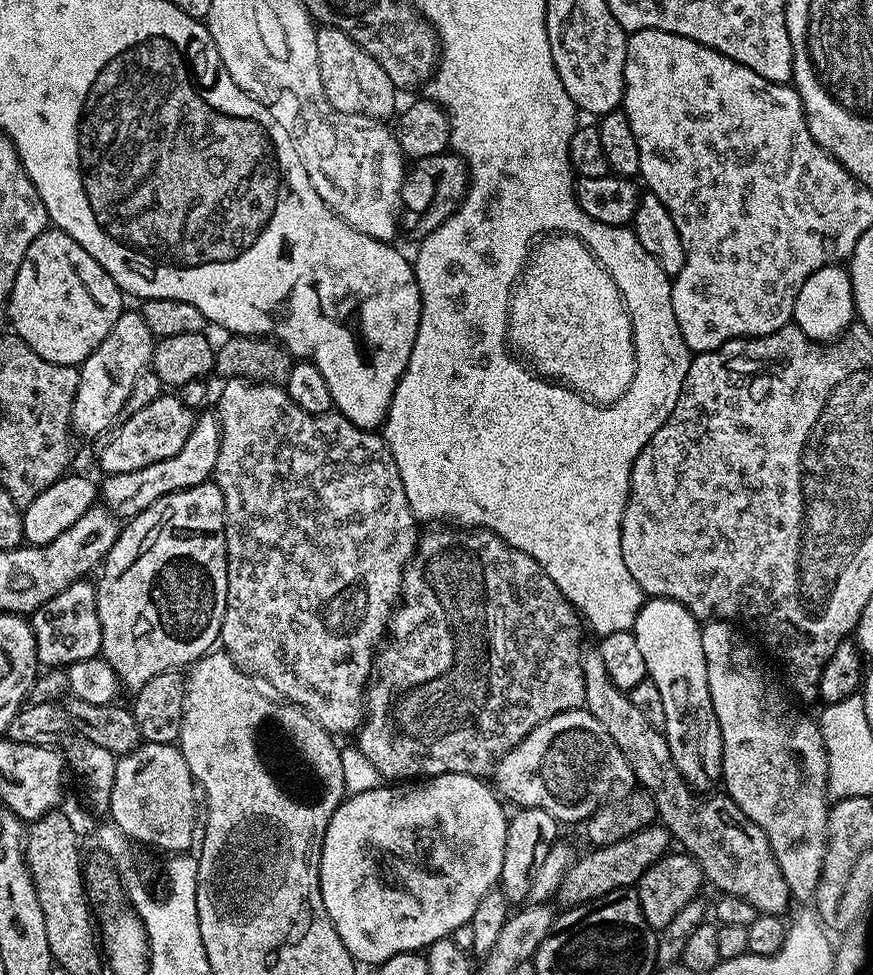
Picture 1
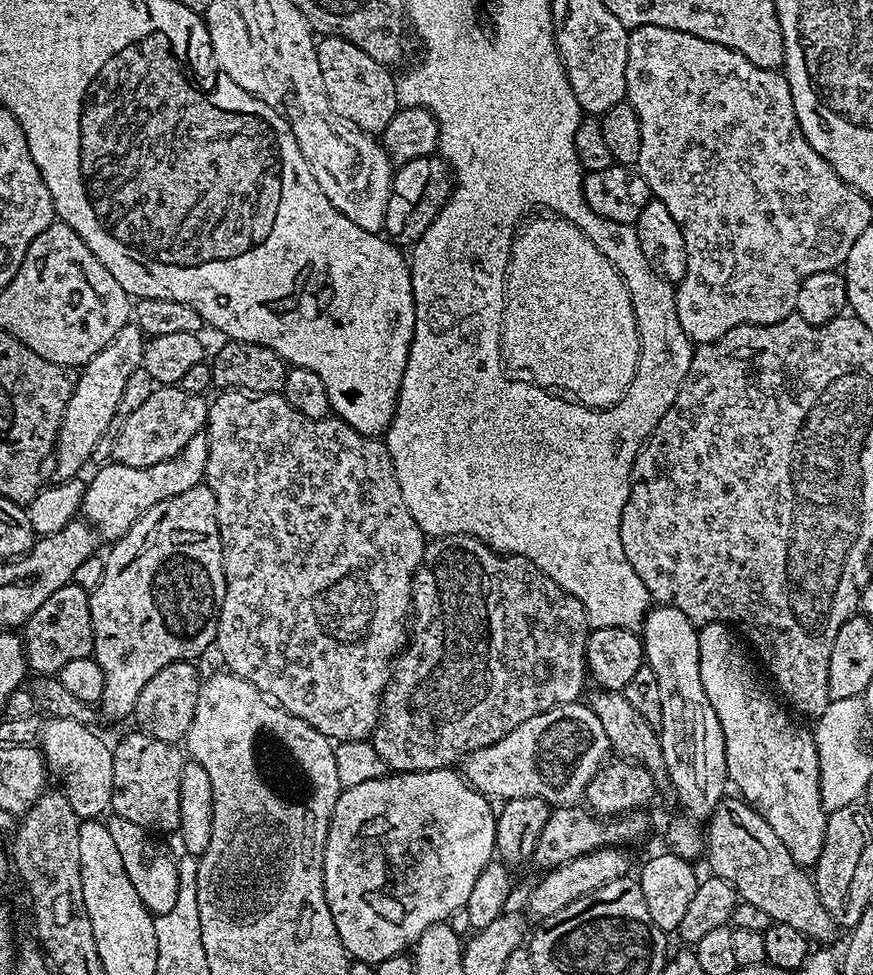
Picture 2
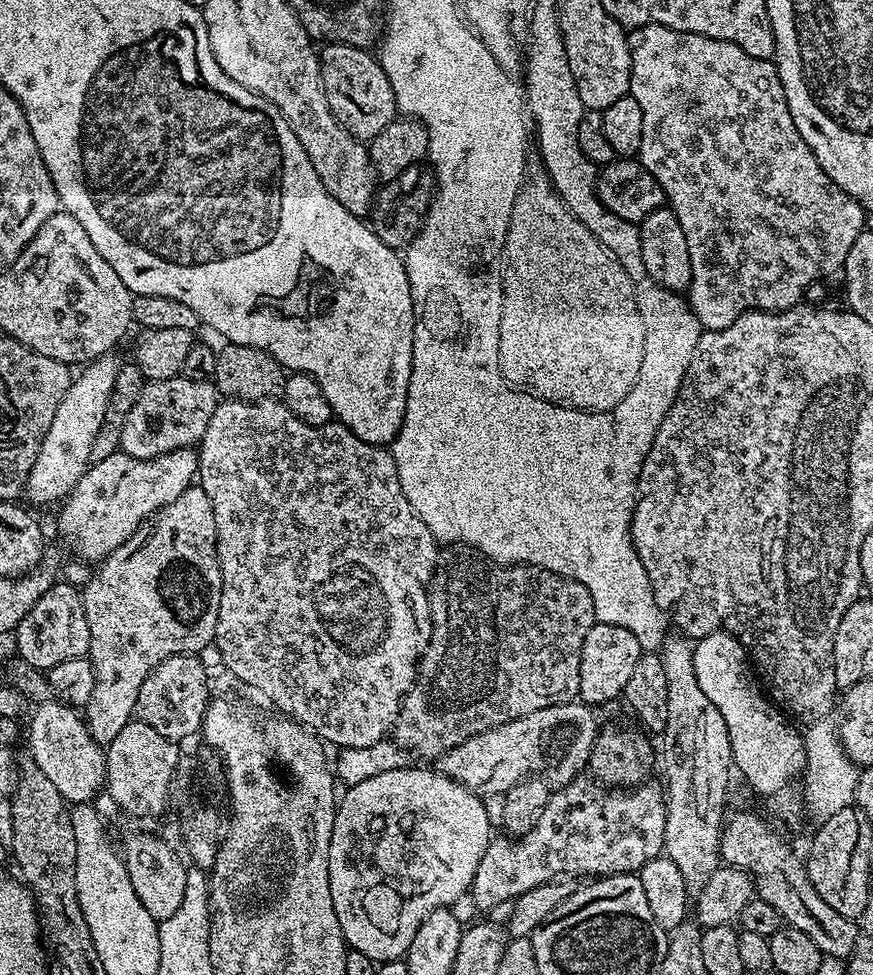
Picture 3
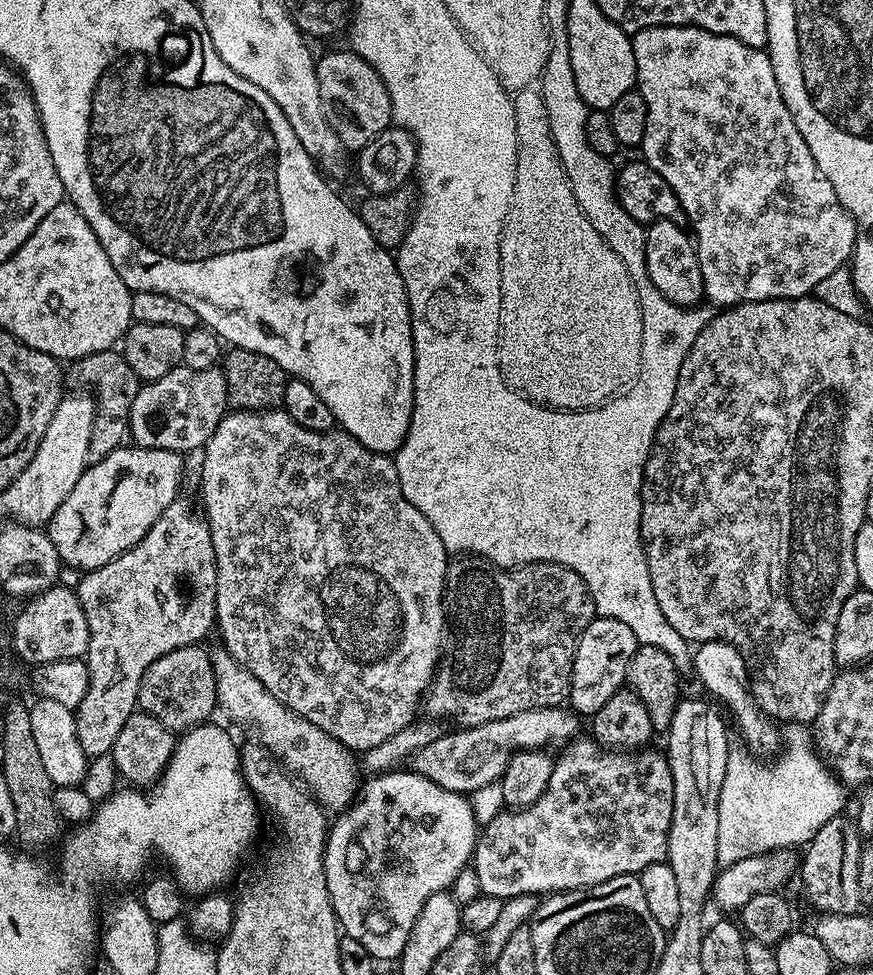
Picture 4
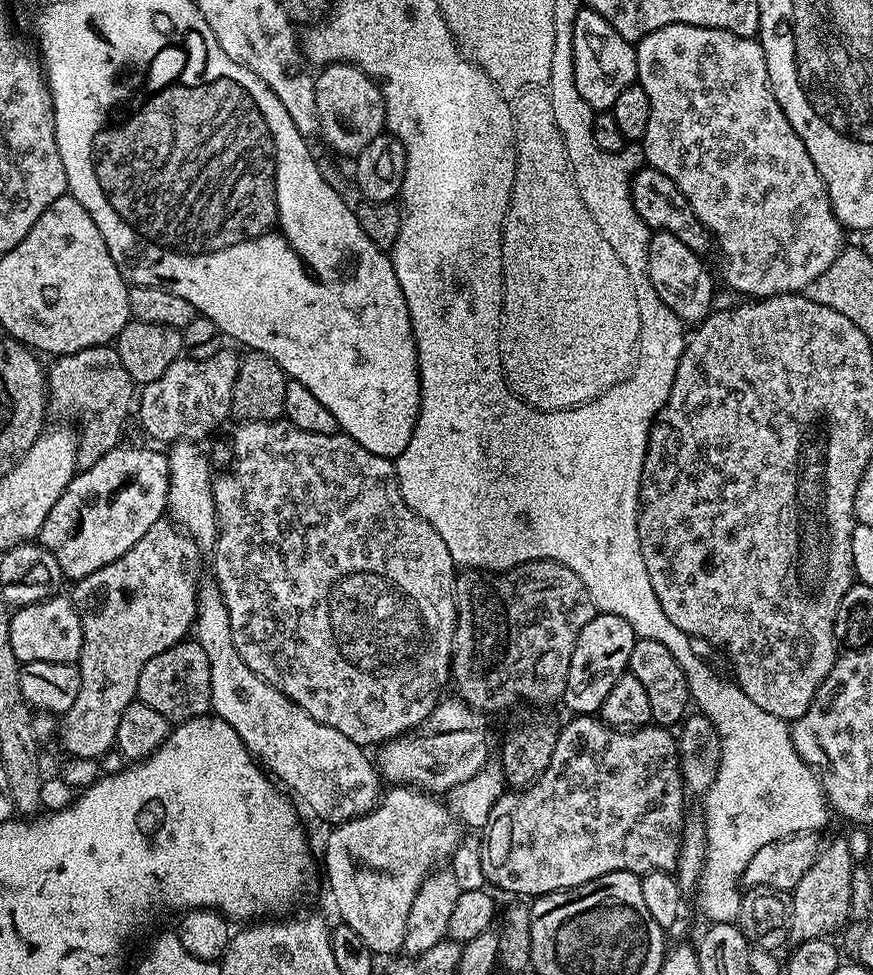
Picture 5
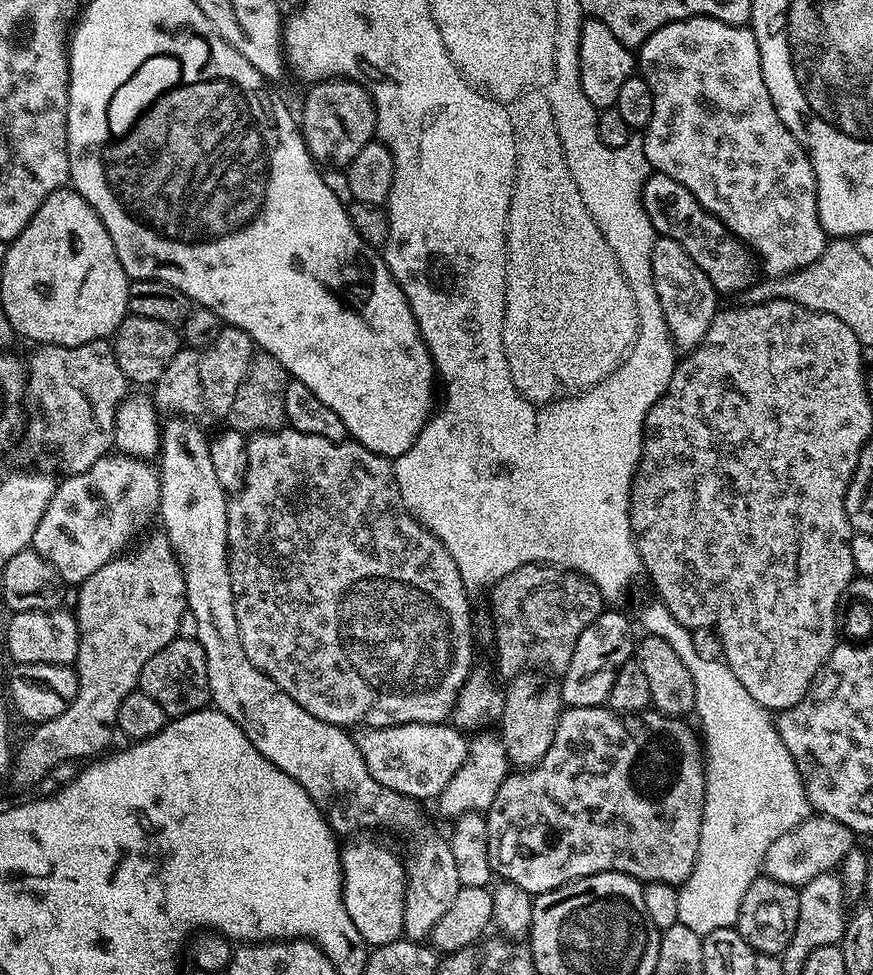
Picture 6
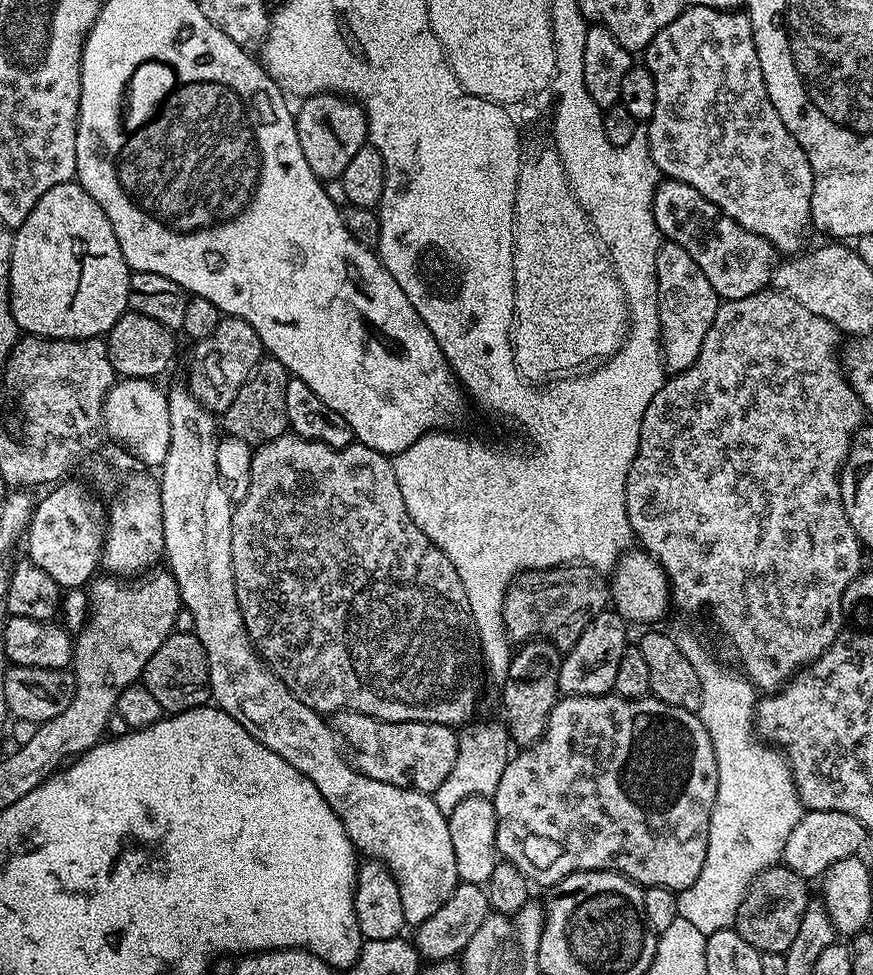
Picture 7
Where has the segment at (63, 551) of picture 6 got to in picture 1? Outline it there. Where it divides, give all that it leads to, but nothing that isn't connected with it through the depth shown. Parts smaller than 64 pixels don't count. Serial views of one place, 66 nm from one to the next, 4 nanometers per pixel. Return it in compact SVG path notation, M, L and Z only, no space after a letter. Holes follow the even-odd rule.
M204 410L196 417L196 424L190 430L190 438L182 442L182 450L165 460L154 462L154 466L142 466L142 470L130 470L130 474L105 475L98 488L98 496L102 501L103 507L109 508L120 518L131 518L146 510L160 496L165 496L171 492L181 492L187 488L193 488L205 483L215 473L216 462L218 460L218 446L220 445L220 422L212 410Z

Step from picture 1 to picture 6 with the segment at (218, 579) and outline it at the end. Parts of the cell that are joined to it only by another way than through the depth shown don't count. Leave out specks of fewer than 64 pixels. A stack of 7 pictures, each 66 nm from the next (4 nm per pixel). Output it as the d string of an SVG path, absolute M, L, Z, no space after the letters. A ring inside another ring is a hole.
M163 534L152 536L133 556L128 555L124 554L110 561L106 566L102 566L102 570L94 570L94 574L90 574L90 578L86 578L86 582L78 586L77 592L80 593L76 596L76 608L74 607L80 635L78 658L74 665L78 678L78 694L65 712L58 714L58 718L35 725L31 729L32 737L15 753L10 780L20 788L35 789L39 781L50 776L54 766L63 760L84 762L107 753L112 732L117 731L116 719L118 706L122 706L122 698L137 691L139 676L146 662L171 640L181 635L180 623L186 620L188 612L186 582L184 571L180 568L176 552L172 549L167 536Z

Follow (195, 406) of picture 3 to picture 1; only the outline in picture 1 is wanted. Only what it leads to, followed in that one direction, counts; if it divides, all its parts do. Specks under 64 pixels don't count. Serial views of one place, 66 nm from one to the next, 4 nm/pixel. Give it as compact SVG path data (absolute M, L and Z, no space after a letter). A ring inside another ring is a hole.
M162 394L158 398L154 398L154 402L150 402L150 406L142 406L142 410L127 417L119 425L121 428L117 427L108 436L106 450L98 453L101 473L110 476L130 474L130 470L142 470L142 466L154 466L154 462L170 458L174 454L178 454L178 450L182 450L182 442L186 442L186 438L190 438L190 430L196 424L197 413L193 409L187 408L180 401L179 395L168 395Z

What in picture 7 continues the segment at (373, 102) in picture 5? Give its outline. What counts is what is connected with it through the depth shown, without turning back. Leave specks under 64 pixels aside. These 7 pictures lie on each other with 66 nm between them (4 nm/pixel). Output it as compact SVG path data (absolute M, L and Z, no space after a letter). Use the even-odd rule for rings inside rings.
M331 92L301 99L299 104L300 109L297 107L294 112L296 133L298 146L302 146L306 163L322 182L339 181L354 154L365 147L368 139L368 120L363 108L355 100Z

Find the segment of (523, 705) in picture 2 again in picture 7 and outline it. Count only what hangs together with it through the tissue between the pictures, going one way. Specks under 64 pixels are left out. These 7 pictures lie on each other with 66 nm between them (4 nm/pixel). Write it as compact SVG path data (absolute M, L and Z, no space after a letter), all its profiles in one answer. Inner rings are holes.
M583 562L558 568L543 568L540 572L525 572L508 585L508 594L504 597L504 626L508 629L508 638L512 642L527 642L537 638L547 638L561 650L567 650L578 642L582 630L599 612L605 611L610 604L610 584L595 568L589 568Z

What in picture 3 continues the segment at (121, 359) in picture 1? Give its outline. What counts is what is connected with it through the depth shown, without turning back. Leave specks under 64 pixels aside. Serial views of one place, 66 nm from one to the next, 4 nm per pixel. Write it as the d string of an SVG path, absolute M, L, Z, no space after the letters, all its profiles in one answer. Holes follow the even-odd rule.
M109 354L88 361L86 366L79 369L70 390L66 390L66 398L62 398L62 403L58 405L54 422L50 422L50 430L46 430L46 438L42 438L42 450L38 450L38 458L34 458L34 467L30 469L30 478L24 487L29 505L55 505L63 501L72 493L74 486L78 486L82 474L86 474L90 466L90 450L106 418L114 378L121 366L121 361L114 357Z

